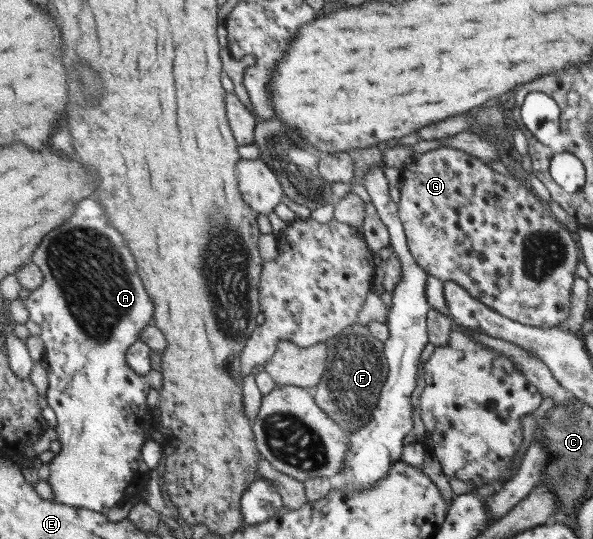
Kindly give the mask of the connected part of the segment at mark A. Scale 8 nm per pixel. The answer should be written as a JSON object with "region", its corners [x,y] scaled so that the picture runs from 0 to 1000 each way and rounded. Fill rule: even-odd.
{"region":[[[142,369],[135,380],[128,380],[125,397],[84,436],[78,438],[61,466],[54,473],[54,486],[64,490],[73,501],[74,525],[56,542],[51,544],[44,557],[46,573],[51,579],[52,592],[69,609],[69,629],[76,644],[73,672],[81,685],[83,718],[78,729],[108,729],[108,733],[78,733],[83,755],[94,766],[96,788],[93,800],[96,814],[103,824],[103,835],[89,848],[84,857],[84,874],[79,878],[81,892],[91,907],[89,929],[98,935],[120,939],[121,942],[148,944],[164,952],[185,952],[189,941],[196,941],[207,929],[221,922],[233,922],[239,909],[253,892],[253,866],[246,863],[246,855],[239,852],[239,826],[250,816],[256,816],[253,796],[256,796],[256,781],[250,770],[251,757],[246,750],[246,737],[253,729],[253,711],[243,696],[229,692],[219,677],[216,677],[214,655],[216,646],[223,644],[236,629],[236,616],[250,607],[250,601],[260,599],[261,566],[253,547],[248,544],[243,521],[236,518],[236,506],[229,499],[229,477],[219,469],[209,440],[185,417],[185,406],[179,403],[179,391],[169,384],[165,373],[155,369]],[[88,699],[138,699],[138,703],[115,703],[115,707],[94,707],[98,714],[91,718]]]}

